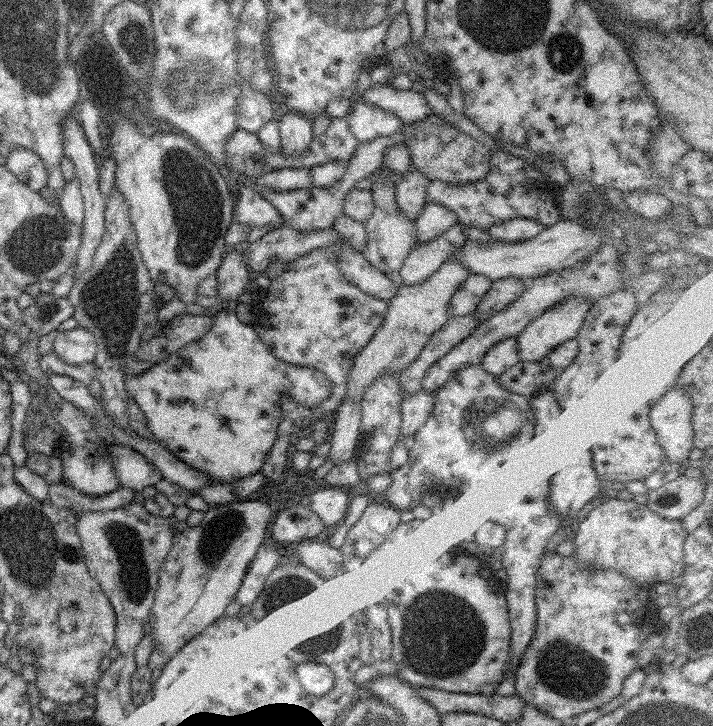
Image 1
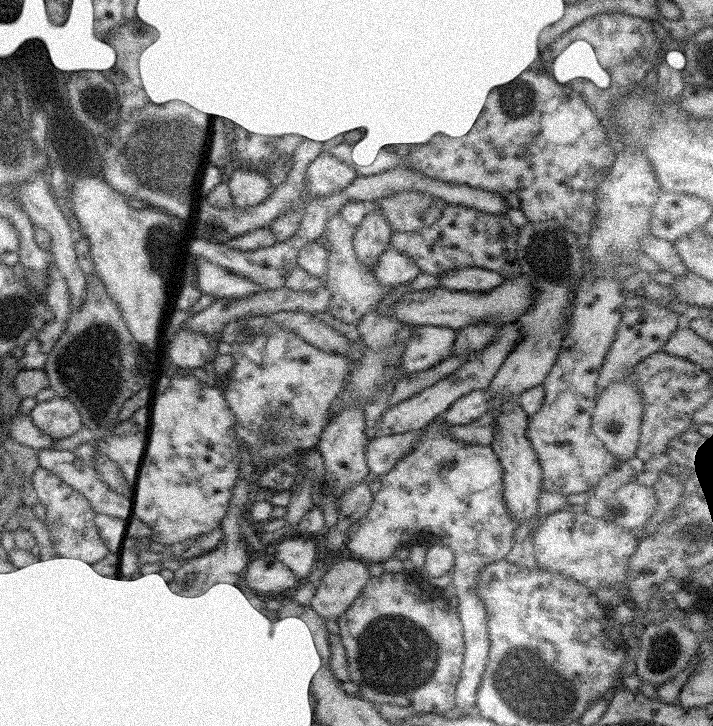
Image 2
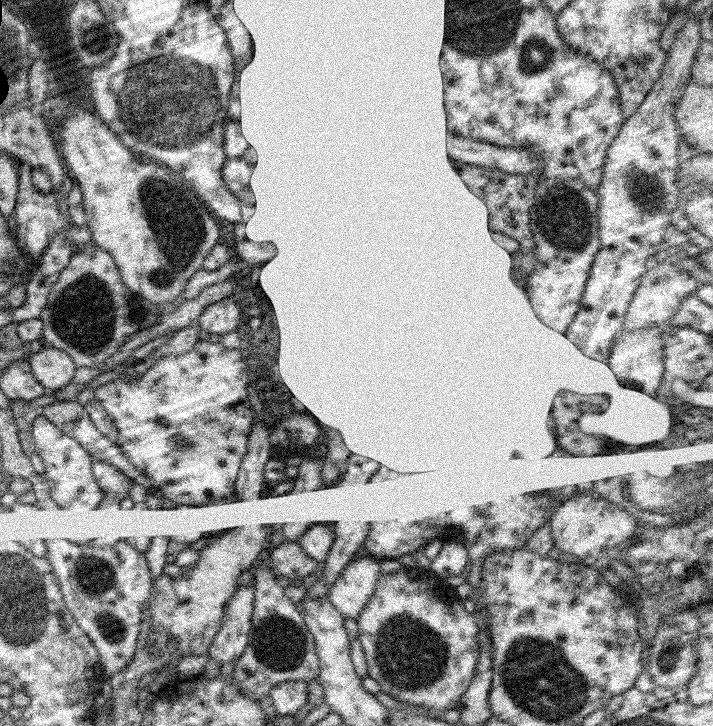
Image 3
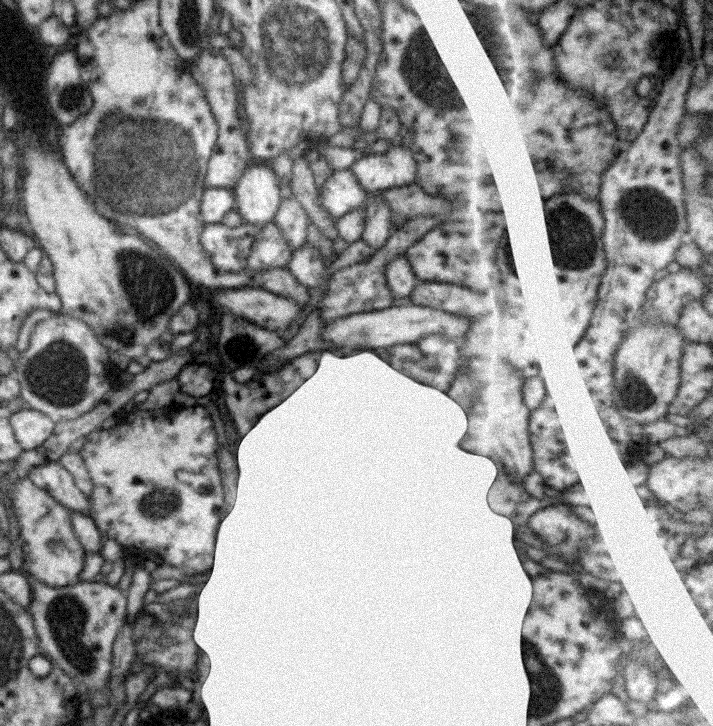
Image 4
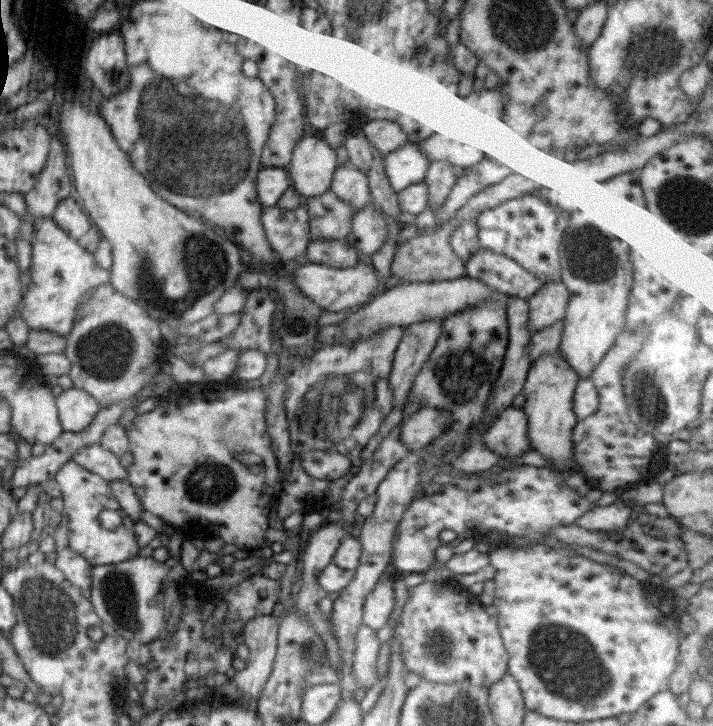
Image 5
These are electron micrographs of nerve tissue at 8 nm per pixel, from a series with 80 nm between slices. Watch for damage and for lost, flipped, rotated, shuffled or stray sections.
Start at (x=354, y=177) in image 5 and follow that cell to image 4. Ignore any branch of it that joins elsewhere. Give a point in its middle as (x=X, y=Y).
(x=291, y=221)

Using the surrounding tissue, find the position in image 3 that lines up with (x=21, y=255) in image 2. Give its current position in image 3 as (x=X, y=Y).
(x=19, y=202)

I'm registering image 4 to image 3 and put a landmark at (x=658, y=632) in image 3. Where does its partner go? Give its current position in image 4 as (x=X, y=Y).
(x=629, y=638)

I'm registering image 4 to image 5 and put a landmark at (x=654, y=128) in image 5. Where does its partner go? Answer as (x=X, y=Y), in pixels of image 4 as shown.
(x=614, y=135)

